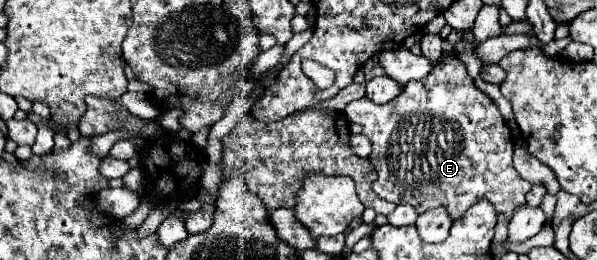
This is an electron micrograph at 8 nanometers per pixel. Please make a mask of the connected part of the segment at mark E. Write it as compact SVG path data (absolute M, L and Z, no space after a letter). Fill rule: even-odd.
M446 60L424 80L412 80L408 86L404 86L400 96L396 96L396 100L390 100L388 104L372 104L372 100L364 96L350 102L344 108L344 114L350 122L360 124L362 134L370 138L372 152L368 160L378 172L372 188L380 198L388 202L412 204L418 214L442 204L448 208L452 220L458 220L478 198L488 198L494 204L496 212L504 212L506 216L512 216L512 210L526 202L524 196L532 188L532 184L526 182L512 166L514 144L510 128L504 124L504 118L498 112L496 104L476 88L462 60Z

